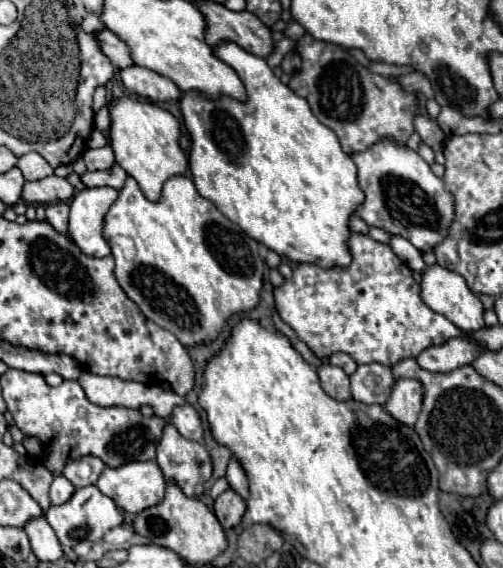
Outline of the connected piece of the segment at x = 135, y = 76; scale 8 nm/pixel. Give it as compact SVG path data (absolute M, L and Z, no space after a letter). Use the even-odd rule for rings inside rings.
M131 65L121 69L121 81L127 91L137 93L149 101L177 101L181 97L179 87L171 79L147 67Z

